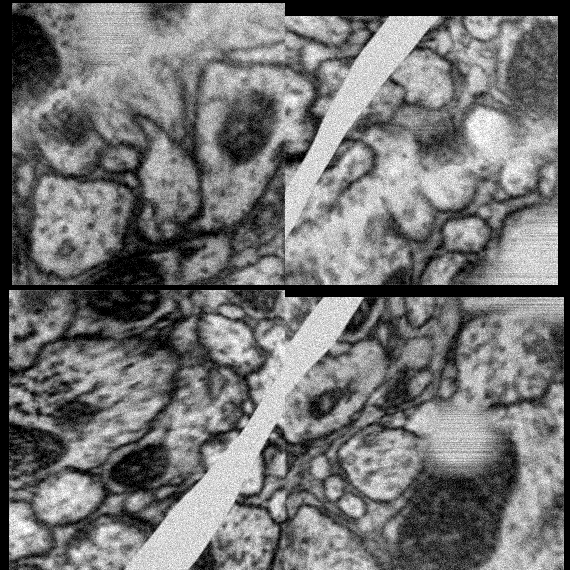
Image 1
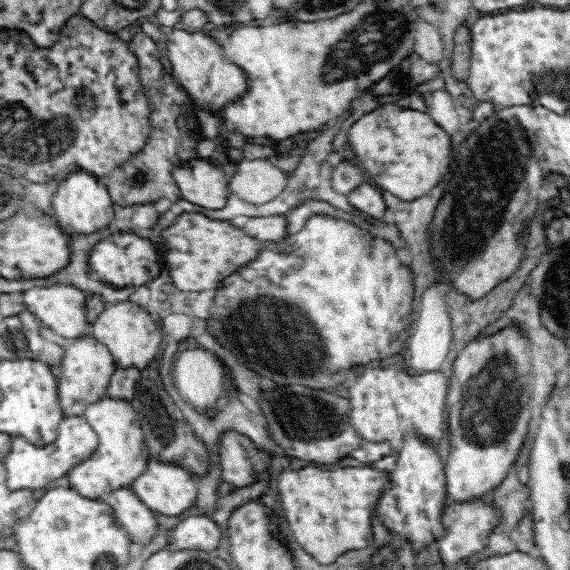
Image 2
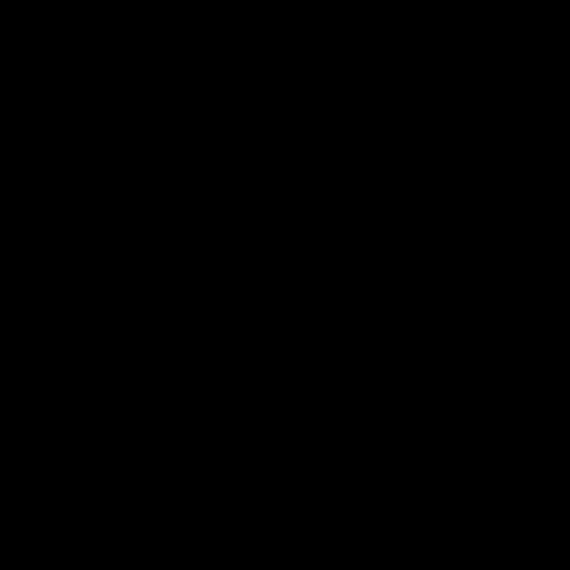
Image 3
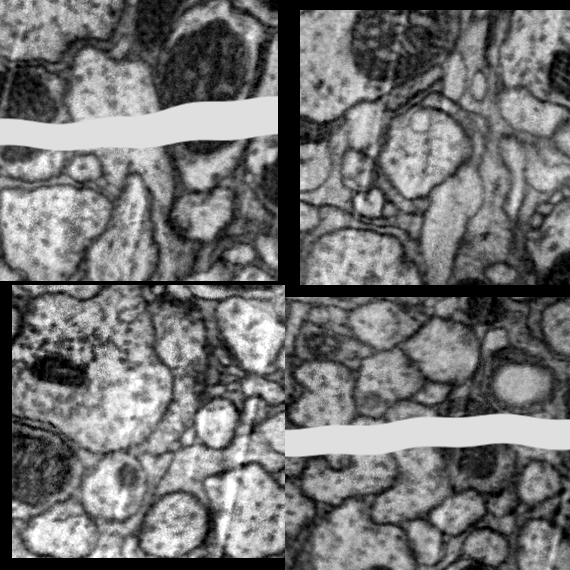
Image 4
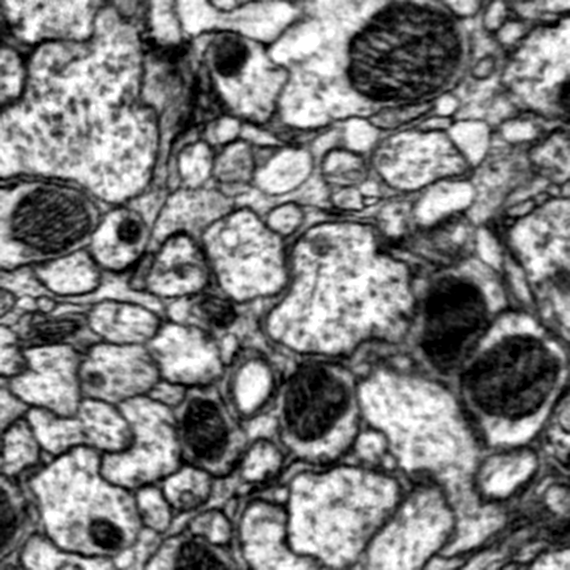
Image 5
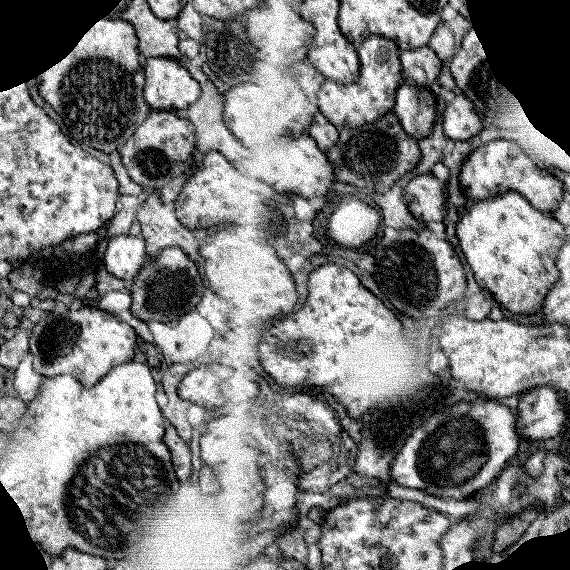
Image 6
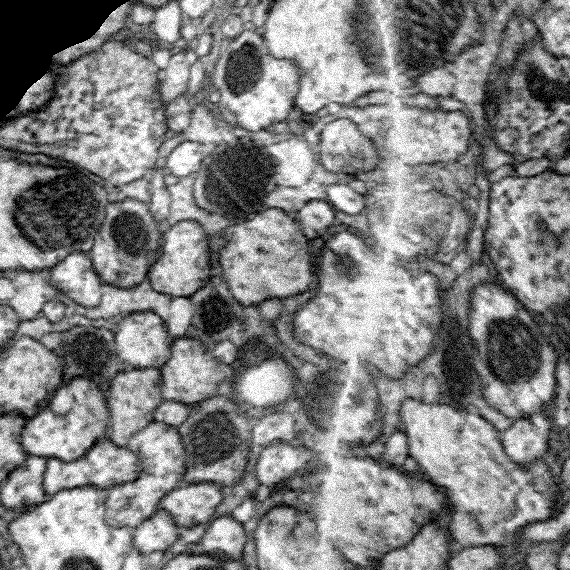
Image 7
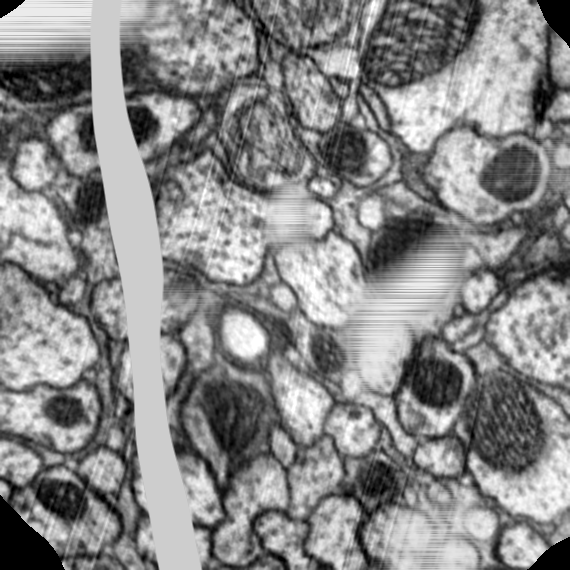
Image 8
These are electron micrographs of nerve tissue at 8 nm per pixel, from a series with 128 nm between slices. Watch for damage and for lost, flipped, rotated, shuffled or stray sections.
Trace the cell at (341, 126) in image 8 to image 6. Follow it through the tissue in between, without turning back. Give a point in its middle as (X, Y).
(211, 386)

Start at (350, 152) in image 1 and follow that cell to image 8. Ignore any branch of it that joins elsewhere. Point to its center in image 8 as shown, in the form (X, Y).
(287, 539)

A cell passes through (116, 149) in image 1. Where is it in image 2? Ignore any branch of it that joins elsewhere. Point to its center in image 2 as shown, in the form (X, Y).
(371, 452)

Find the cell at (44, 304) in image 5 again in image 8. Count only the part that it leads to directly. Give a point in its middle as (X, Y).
(439, 494)

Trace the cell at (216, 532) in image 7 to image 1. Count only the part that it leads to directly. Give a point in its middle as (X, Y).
(465, 234)

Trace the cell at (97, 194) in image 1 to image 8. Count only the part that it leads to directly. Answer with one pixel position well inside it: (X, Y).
(36, 344)

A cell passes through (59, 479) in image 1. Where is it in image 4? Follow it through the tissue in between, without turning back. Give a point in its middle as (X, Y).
(113, 491)

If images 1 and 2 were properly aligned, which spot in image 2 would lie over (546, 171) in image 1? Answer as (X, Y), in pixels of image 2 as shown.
(257, 455)

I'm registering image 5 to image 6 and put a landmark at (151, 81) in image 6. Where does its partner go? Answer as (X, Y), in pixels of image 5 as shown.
(66, 264)

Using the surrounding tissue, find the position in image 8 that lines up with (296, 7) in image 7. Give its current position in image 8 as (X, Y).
(515, 92)

